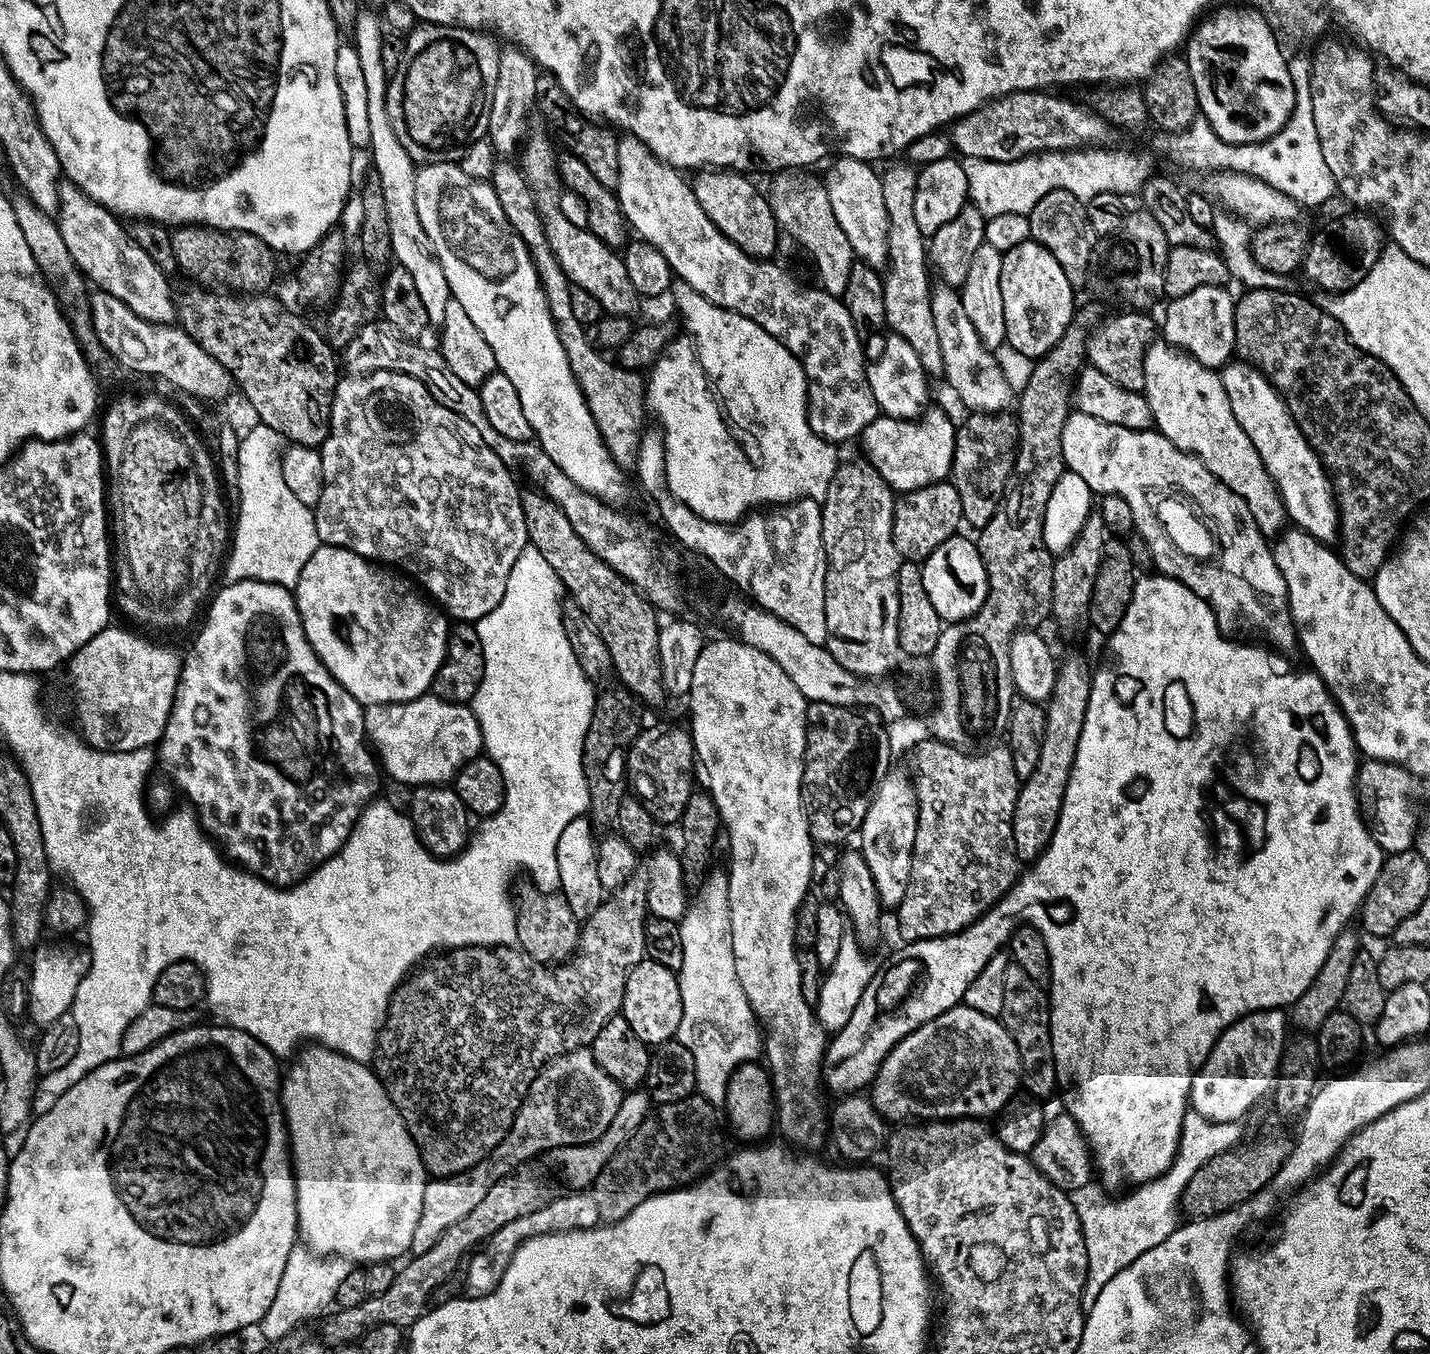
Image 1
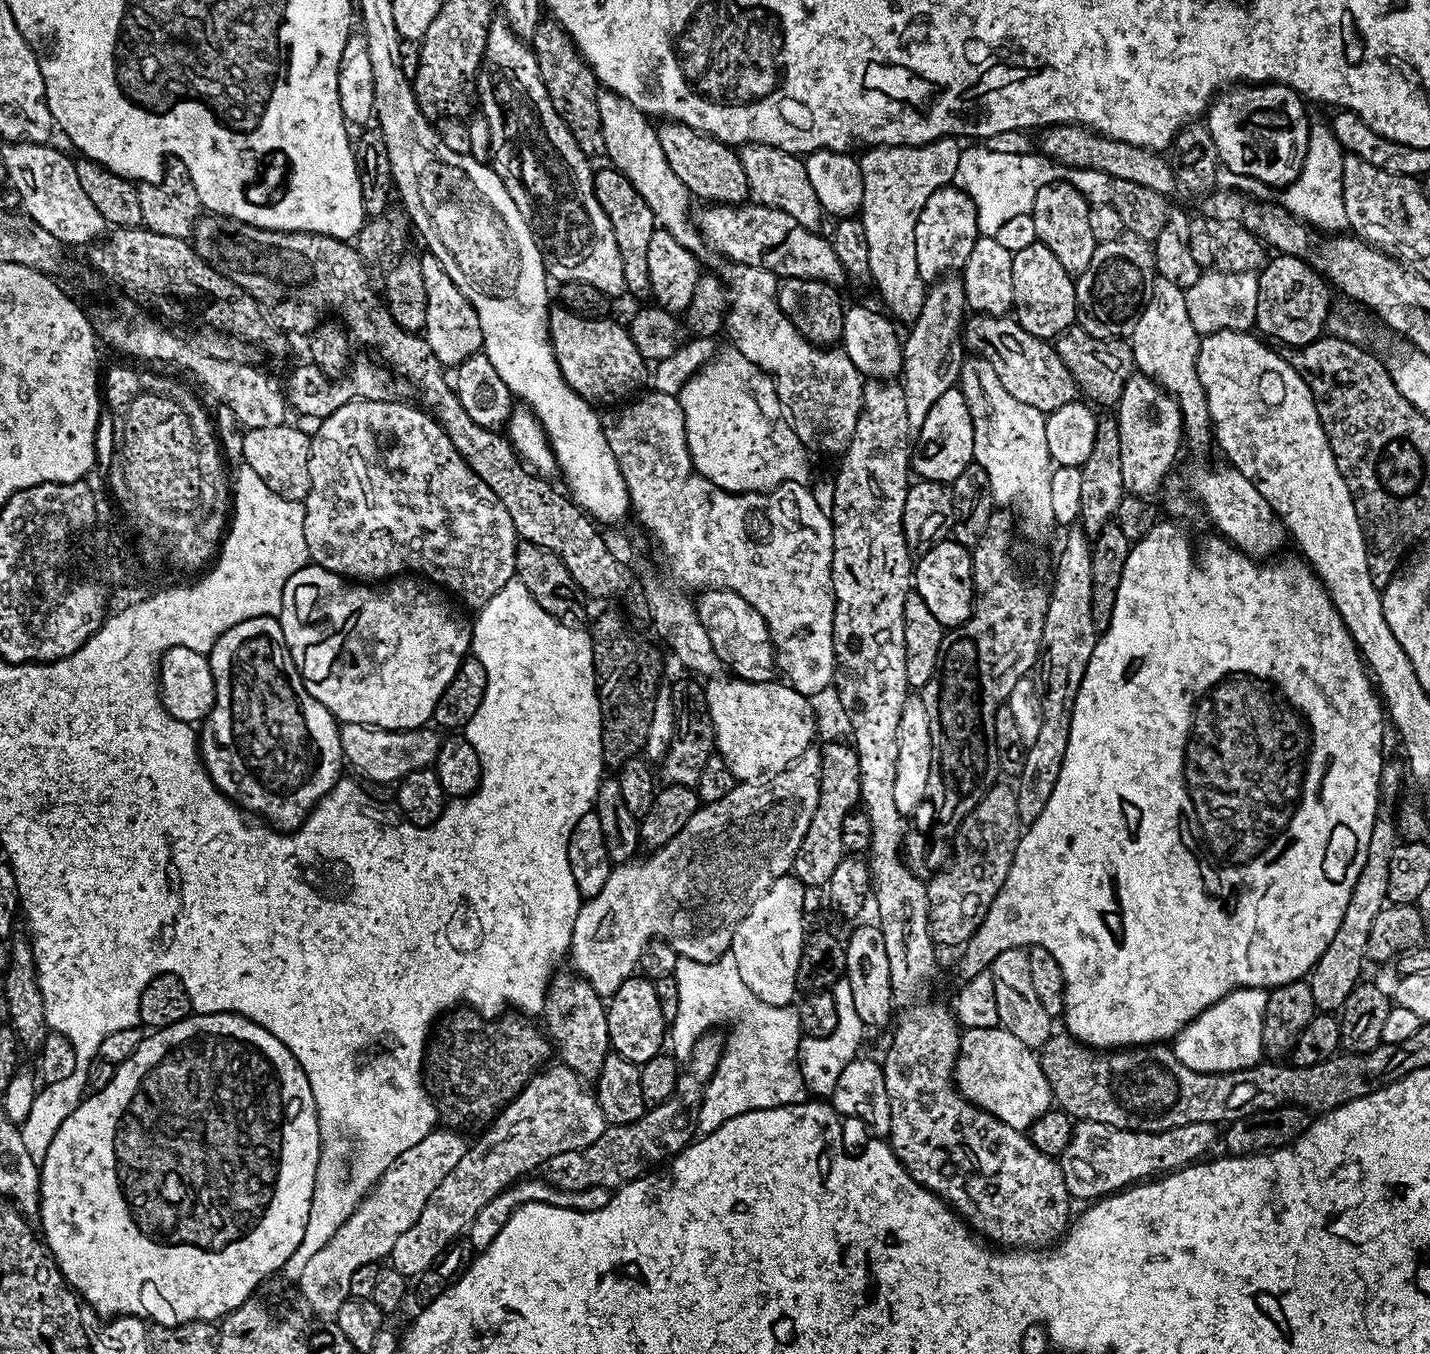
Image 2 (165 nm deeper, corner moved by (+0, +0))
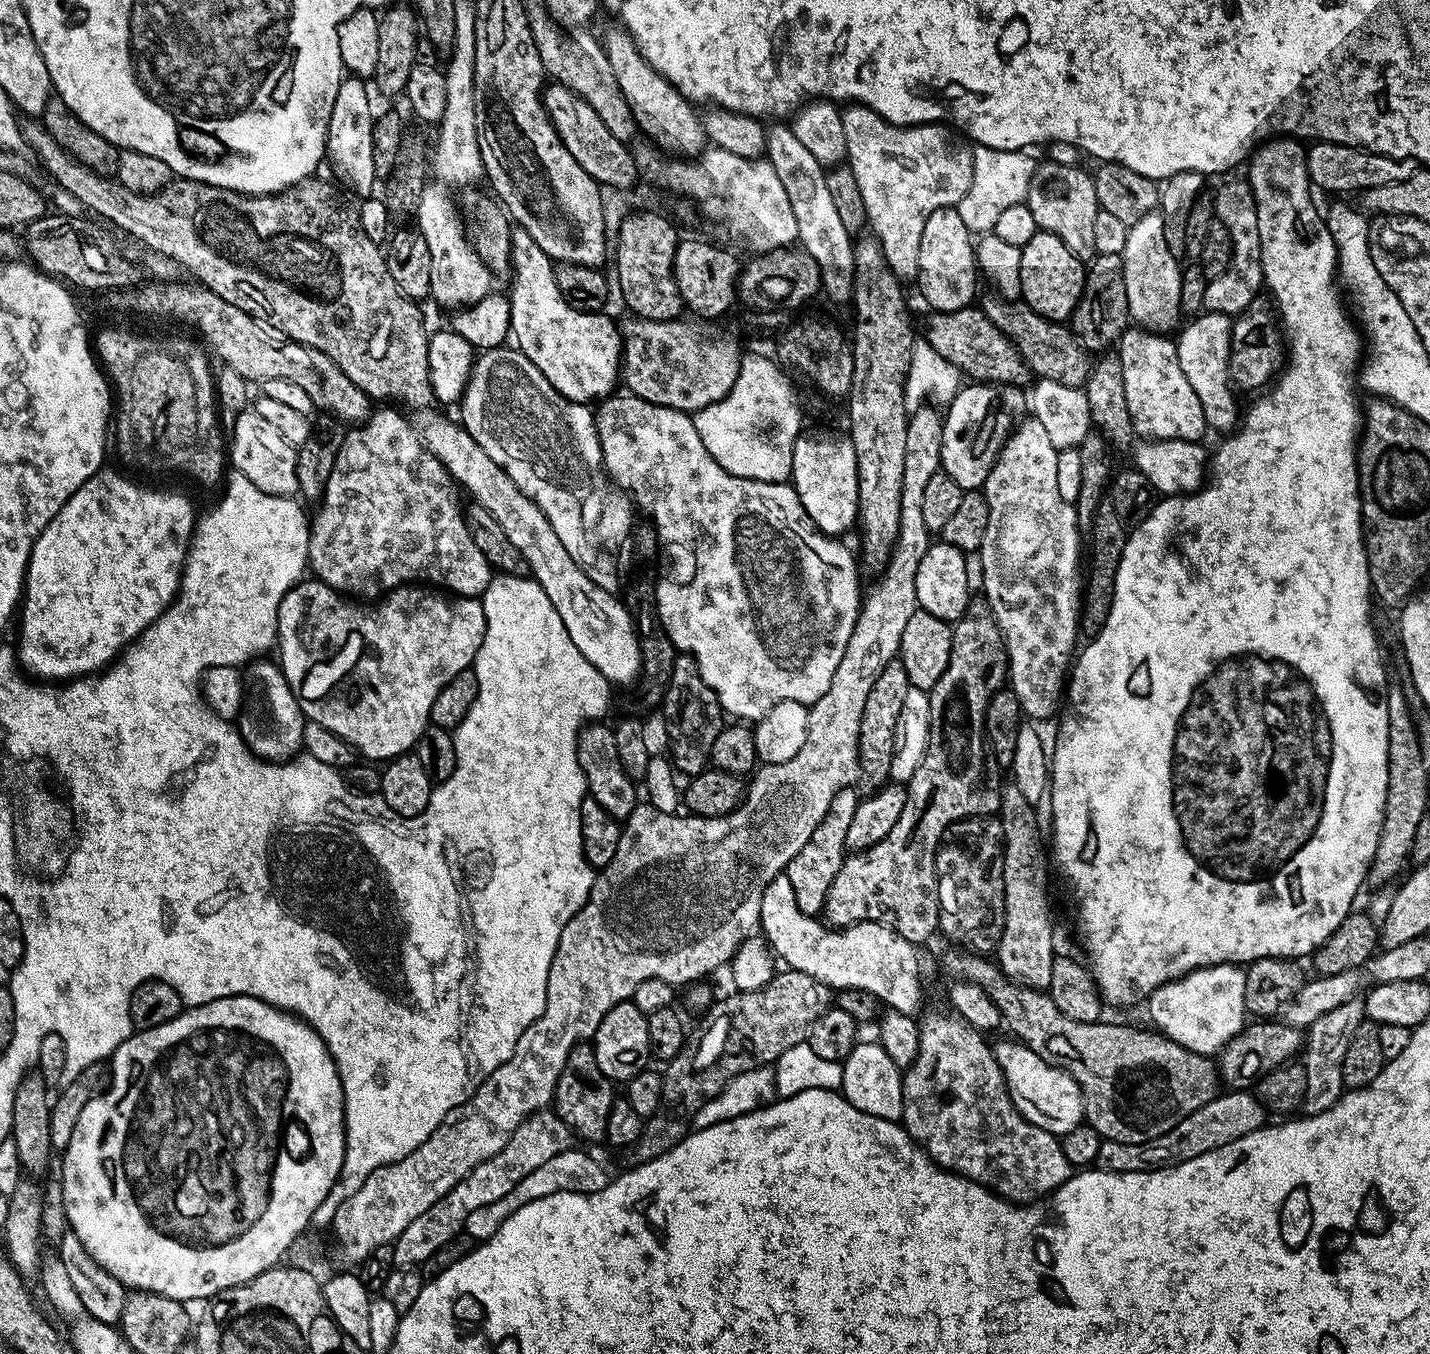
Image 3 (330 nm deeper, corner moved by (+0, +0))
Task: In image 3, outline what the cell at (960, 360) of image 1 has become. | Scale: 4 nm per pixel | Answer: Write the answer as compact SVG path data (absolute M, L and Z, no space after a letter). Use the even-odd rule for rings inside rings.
M1024 418L1013 427L1008 441L1000 449L998 458L986 478L982 491L988 503L986 534L982 534L982 546L978 553L980 576L984 579L982 596L992 610L992 617L998 622L1000 633L1004 635L1004 648L1008 652L1007 679L1010 681L1012 692L1018 698L1021 713L1029 721L1041 722L1040 720L1050 719L1052 715L1055 717L1061 707L1062 693L1066 688L1066 677L1069 675L1070 665L1073 663L1074 653L1078 648L1076 636L1078 637L1080 601L1082 599L1082 529L1076 522L1075 507L1068 504L1066 498L1062 498L1062 494L1058 494L1058 449L1054 446L1054 442L1050 442L1050 437L1046 435L1042 422L1038 422L1034 418Z

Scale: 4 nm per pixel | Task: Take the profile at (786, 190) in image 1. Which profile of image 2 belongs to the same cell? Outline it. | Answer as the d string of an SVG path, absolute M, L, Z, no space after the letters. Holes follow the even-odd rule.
M745 144L739 149L738 155L742 162L742 170L746 170L749 193L759 203L782 210L802 222L809 230L819 229L820 219L826 213L818 202L818 194L810 182L810 174L806 174L804 160L797 153L778 150L778 146L765 144Z

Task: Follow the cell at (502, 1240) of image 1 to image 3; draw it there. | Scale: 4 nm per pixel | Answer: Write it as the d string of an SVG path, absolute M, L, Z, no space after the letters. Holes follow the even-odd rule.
M573 1146L567 1152L554 1154L554 1158L550 1158L550 1162L545 1162L542 1166L538 1166L538 1170L526 1174L526 1178L522 1178L522 1182L518 1182L518 1186L514 1186L514 1190L510 1190L510 1194L498 1198L498 1202L490 1202L490 1206L481 1206L479 1210L474 1210L474 1214L470 1214L470 1218L466 1218L464 1232L471 1236L473 1241L483 1242L494 1234L498 1234L498 1226L502 1226L502 1222L506 1222L506 1218L510 1218L510 1214L514 1214L514 1210L522 1210L522 1206L526 1206L526 1202L534 1202L538 1198L546 1198L550 1194L559 1192L594 1194L605 1188L608 1185L610 1173L594 1157L579 1152L578 1148Z

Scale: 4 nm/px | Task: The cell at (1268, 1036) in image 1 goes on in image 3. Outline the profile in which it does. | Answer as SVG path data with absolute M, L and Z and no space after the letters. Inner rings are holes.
M1211 964L1209 968L1196 968L1155 988L1146 1001L1148 1016L1163 1035L1186 1050L1200 1056L1215 1057L1230 1038L1244 1029L1249 1015L1246 1006L1247 977L1247 971L1239 964Z

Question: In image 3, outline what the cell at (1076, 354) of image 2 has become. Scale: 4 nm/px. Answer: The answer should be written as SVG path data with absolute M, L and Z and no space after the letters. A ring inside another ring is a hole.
M999 294L991 295L982 303L982 311L1016 347L1018 354L1026 362L1029 373L1042 380L1062 382L1064 386L1071 388L1083 388L1088 381L1088 371L1092 369L1092 360L1089 350L1080 344L1071 327L1042 318L1042 314L1030 310L1023 299L1005 300Z

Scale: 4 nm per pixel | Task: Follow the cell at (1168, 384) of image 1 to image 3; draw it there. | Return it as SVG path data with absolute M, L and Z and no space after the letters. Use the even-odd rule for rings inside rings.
M1159 211L1148 212L1128 229L1122 253L1126 302L1129 303L1131 323L1150 332L1171 333L1181 323L1180 295L1182 294L1181 261L1166 246L1164 220Z

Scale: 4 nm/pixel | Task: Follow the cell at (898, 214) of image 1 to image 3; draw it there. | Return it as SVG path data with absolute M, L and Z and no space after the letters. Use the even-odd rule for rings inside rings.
M849 103L840 117L846 137L845 159L861 188L868 224L882 246L887 266L901 281L915 281L927 219L934 210L955 207L973 182L973 147L949 125L894 124L865 104Z

